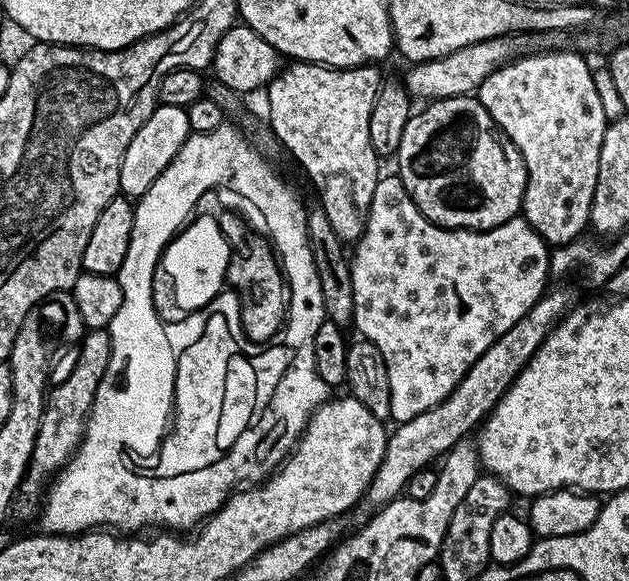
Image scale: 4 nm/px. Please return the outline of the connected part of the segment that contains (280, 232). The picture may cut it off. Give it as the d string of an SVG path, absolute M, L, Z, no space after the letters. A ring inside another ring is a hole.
M224 123L221 127L217 127L208 133L191 133L181 147L181 151L177 151L173 163L169 163L169 167L165 167L165 171L161 171L161 175L157 175L153 187L149 187L149 191L145 191L145 195L138 198L135 205L135 218L133 219L133 235L129 239L129 251L125 255L125 263L119 268L117 274L123 292L123 302L121 303L121 311L117 311L117 315L113 315L109 326L111 335L109 367L101 379L101 387L97 387L97 395L93 399L91 414L87 417L87 428L77 452L67 460L66 465L55 474L53 480L46 486L45 502L47 501L47 506L44 509L42 506L37 517L37 521L43 524L40 525L42 532L78 535L94 530L96 527L110 527L115 531L147 531L152 527L162 527L167 531L194 530L196 526L206 521L211 514L216 513L227 502L227 498L231 496L232 492L238 490L244 483L266 481L287 460L288 453L295 448L296 441L303 434L303 429L309 423L309 419L313 416L315 410L324 401L328 400L329 387L317 375L317 367L313 359L313 339L317 335L317 327L321 327L321 323L325 319L325 314L317 267L314 266L314 257L311 254L310 243L307 238L308 210L305 208L305 204L303 205L302 199L275 174L274 167L266 159L268 158L234 124Z

